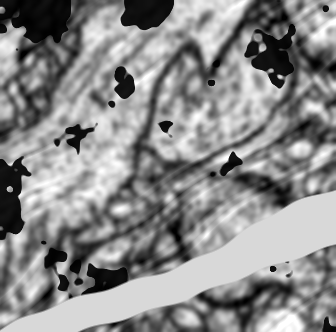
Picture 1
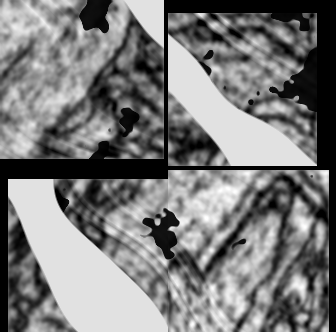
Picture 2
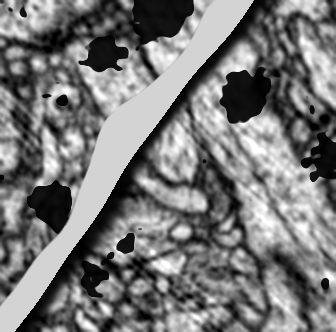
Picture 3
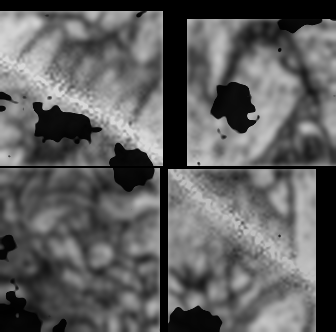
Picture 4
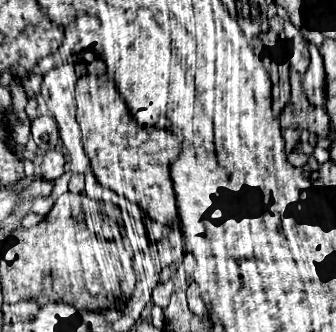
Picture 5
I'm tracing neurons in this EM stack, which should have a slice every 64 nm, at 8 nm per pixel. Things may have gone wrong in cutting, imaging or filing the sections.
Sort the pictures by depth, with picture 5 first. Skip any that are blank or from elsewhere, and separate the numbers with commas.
5, 2, 1, 3, 4

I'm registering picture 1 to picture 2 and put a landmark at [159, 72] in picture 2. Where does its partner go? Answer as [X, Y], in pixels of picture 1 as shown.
[175, 205]

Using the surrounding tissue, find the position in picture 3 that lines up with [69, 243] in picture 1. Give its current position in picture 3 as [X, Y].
[265, 286]

